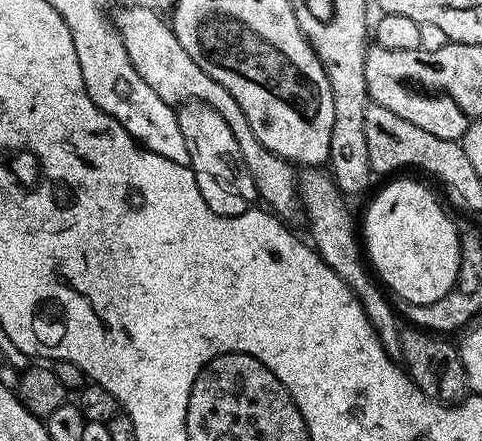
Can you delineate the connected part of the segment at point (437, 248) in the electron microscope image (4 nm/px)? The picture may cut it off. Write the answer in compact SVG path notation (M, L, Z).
M407 176L391 180L396 182L389 183L372 200L363 222L361 218L365 254L371 257L370 265L373 270L375 265L377 278L379 273L378 281L392 295L395 293L397 297L404 298L406 305L429 305L456 289L459 231L456 223L451 223L450 216L439 207L434 192L425 183L403 177Z

